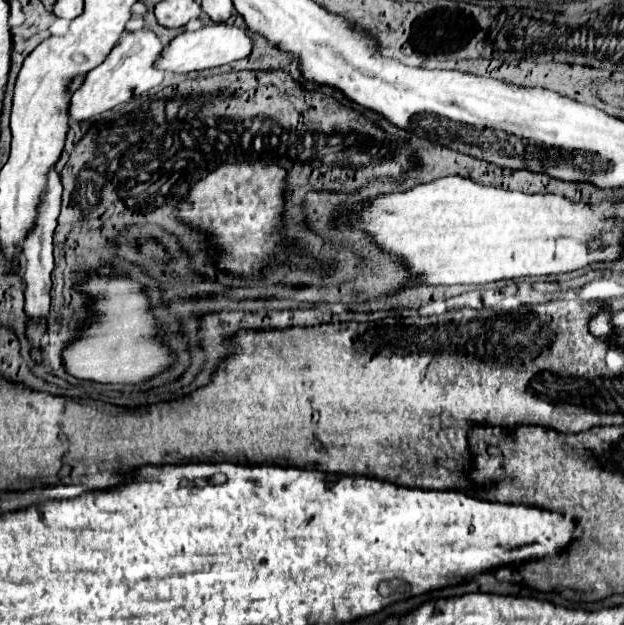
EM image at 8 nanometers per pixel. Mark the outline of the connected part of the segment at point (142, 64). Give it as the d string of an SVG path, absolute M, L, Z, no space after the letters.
M150 30L130 32L108 54L108 58L86 76L86 86L82 86L78 92L74 92L72 104L70 104L70 118L74 122L88 120L106 110L112 110L120 102L128 102L130 98L156 88L164 78L164 72L158 72L152 68L152 64L160 52L162 52L162 44Z

